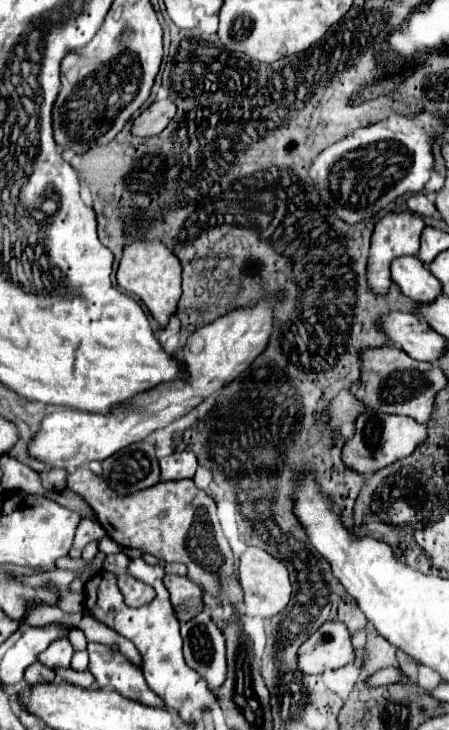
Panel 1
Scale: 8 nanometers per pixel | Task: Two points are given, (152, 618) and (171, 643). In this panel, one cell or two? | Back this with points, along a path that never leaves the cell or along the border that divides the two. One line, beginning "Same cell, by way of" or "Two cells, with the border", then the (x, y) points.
Same cell, by way of (171, 637)

